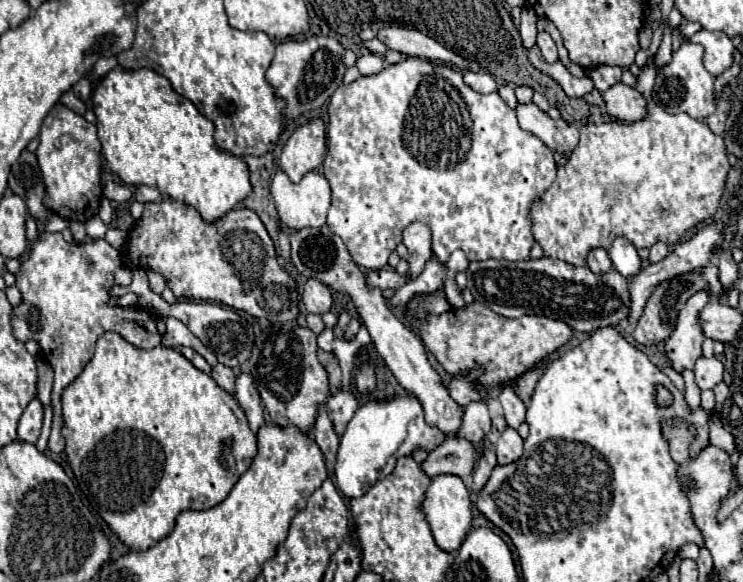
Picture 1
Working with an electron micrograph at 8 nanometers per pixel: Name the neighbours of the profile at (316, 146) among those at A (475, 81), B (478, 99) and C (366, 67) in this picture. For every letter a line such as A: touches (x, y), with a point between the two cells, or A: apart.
A: apart
B: touches (325, 145)
C: apart

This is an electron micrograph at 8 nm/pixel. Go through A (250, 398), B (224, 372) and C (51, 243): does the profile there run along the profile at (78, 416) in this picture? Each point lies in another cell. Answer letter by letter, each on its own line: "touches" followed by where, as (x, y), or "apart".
A: touches (244, 414)
B: touches (220, 386)
C: touches (84, 368)

